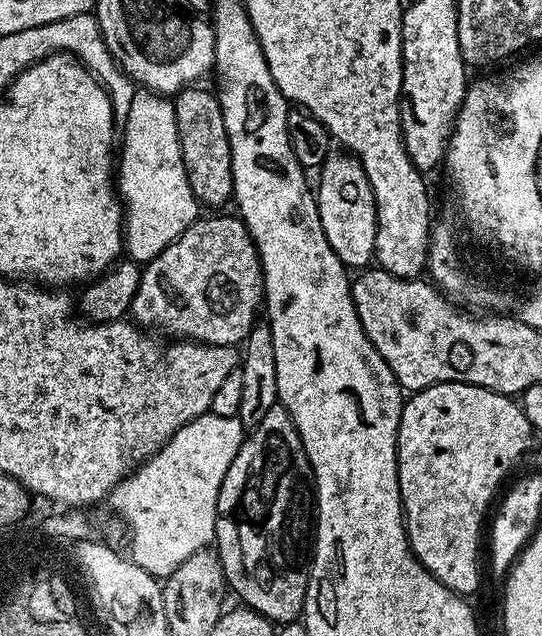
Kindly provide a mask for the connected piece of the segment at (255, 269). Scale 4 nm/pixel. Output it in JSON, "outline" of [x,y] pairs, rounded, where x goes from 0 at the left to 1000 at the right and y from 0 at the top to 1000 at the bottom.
{"outline":[[[369,340],[351,352],[351,358],[343,358],[339,369],[323,374],[293,403],[260,423],[255,459],[244,473],[240,494],[260,514],[304,519],[310,525],[325,525],[317,528],[332,535],[387,544],[435,544],[448,539],[465,520],[465,494],[478,487],[482,492],[485,472],[487,425],[480,420],[480,401],[472,398],[472,387],[448,347],[435,340]]]}

